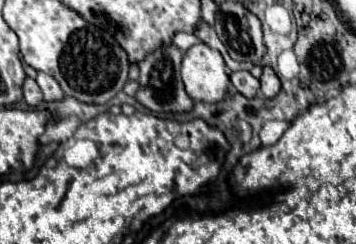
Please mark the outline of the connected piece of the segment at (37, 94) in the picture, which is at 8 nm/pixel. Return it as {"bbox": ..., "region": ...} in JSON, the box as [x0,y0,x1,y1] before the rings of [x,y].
{"bbox":[24,79,44,107],"region":[[[26,79],[24,81],[24,101],[30,107],[38,107],[40,103],[44,103],[42,91],[40,91],[40,87],[38,87],[38,83],[34,79]]]}

